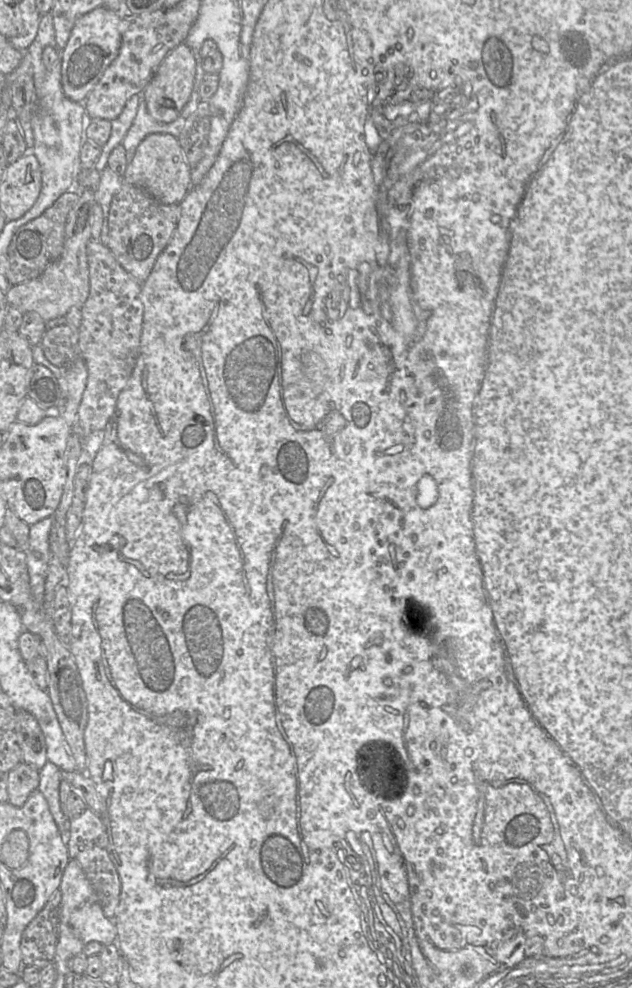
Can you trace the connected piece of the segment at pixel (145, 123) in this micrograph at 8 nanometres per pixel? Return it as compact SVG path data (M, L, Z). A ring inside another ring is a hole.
M201 56L195 58L195 60L196 73L190 98L174 121L170 123L160 123L156 121L150 115L141 93L141 102L138 106L136 117L122 140L122 145L126 150L126 159L128 163L132 161L138 145L147 135L152 133L167 133L178 137L187 118L197 109L198 104L201 101L199 97L199 88L205 71L202 68L203 59Z

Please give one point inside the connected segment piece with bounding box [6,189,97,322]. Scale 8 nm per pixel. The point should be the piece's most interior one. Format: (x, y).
(64, 284)

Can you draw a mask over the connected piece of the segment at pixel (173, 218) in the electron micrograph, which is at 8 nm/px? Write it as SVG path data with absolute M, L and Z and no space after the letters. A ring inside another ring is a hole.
M123 179L121 189L110 205L107 246L120 265L137 281L143 283L149 277L156 259L171 240L179 216L179 204L163 204L144 189L124 182Z

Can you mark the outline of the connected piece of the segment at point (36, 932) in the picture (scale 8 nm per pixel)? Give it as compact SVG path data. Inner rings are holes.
M56 891L22 933L23 966L43 969L54 962L59 940L61 892Z

